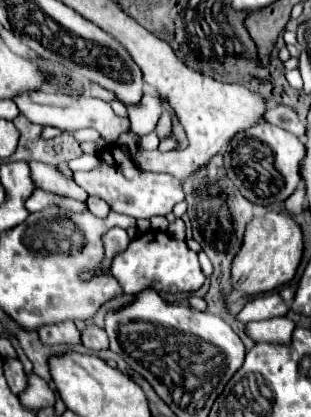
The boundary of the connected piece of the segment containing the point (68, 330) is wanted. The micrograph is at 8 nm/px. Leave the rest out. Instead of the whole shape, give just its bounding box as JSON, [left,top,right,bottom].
[38,321,80,345]

